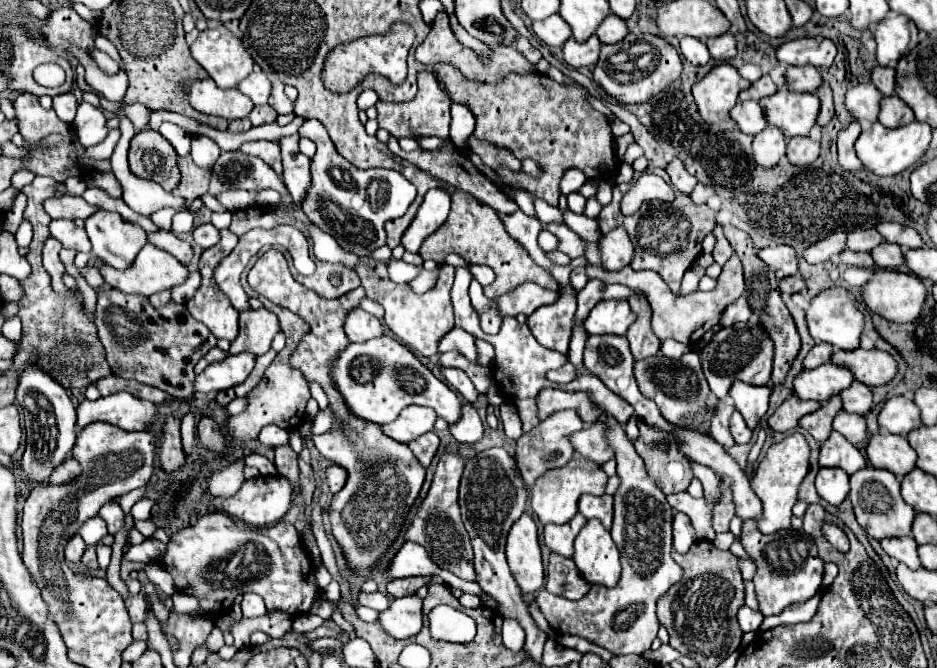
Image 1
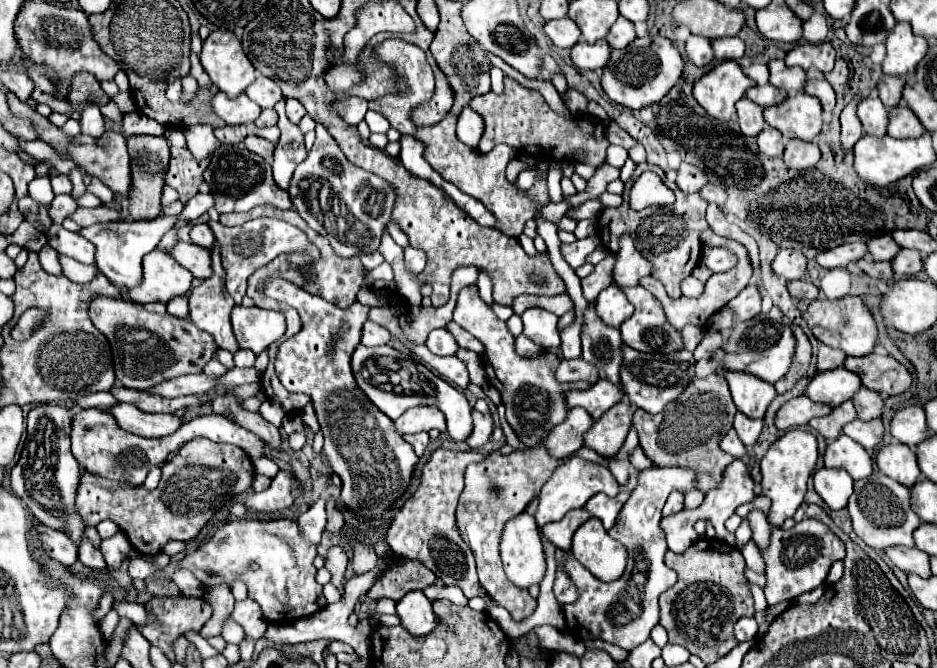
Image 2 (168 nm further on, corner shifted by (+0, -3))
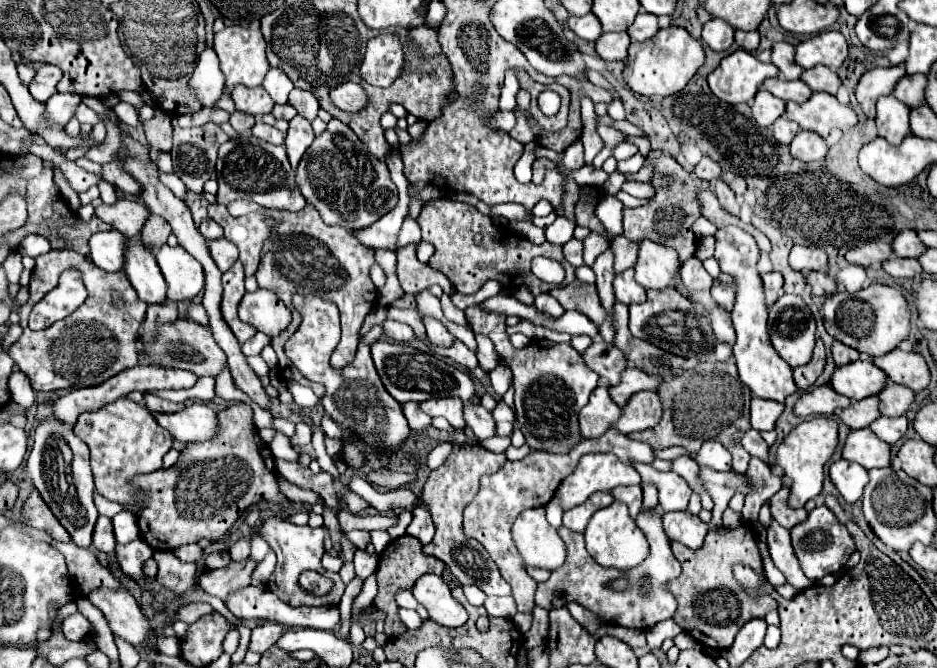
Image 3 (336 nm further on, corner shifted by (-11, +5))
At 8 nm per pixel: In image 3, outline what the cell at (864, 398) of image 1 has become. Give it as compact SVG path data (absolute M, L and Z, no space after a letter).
M889 382L887 388L881 390L879 400L881 400L879 408L885 416L903 416L913 408L915 392L905 386L899 386L895 382Z

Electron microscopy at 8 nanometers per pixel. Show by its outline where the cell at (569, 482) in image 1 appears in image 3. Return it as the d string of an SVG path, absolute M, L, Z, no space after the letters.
M585 454L577 468L559 486L563 508L583 504L593 492L611 492L615 486L641 484L641 476L631 464L621 462L615 454Z

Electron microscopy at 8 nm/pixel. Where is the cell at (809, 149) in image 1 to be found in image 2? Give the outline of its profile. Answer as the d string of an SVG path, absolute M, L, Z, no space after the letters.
M790 140L784 150L784 162L788 168L794 170L806 170L814 168L816 162L820 160L820 148L812 142L802 142L802 140Z

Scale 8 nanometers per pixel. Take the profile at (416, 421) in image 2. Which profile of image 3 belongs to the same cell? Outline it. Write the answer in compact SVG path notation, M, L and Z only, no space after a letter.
M431 398L421 404L421 410L427 412L429 416L443 416L453 428L463 428L465 418L463 418L463 402L461 398Z

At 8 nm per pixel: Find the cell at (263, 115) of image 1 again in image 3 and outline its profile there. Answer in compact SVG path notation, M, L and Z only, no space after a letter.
M275 104L273 116L275 118L283 118L283 120L291 120L293 116L297 116L297 110L291 104Z

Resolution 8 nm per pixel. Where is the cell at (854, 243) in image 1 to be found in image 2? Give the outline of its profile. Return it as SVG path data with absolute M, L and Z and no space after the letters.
M890 234L876 236L876 238L868 240L866 246L868 246L868 254L870 254L872 260L892 260L892 256L900 250L900 246L896 248L896 244L894 244Z

